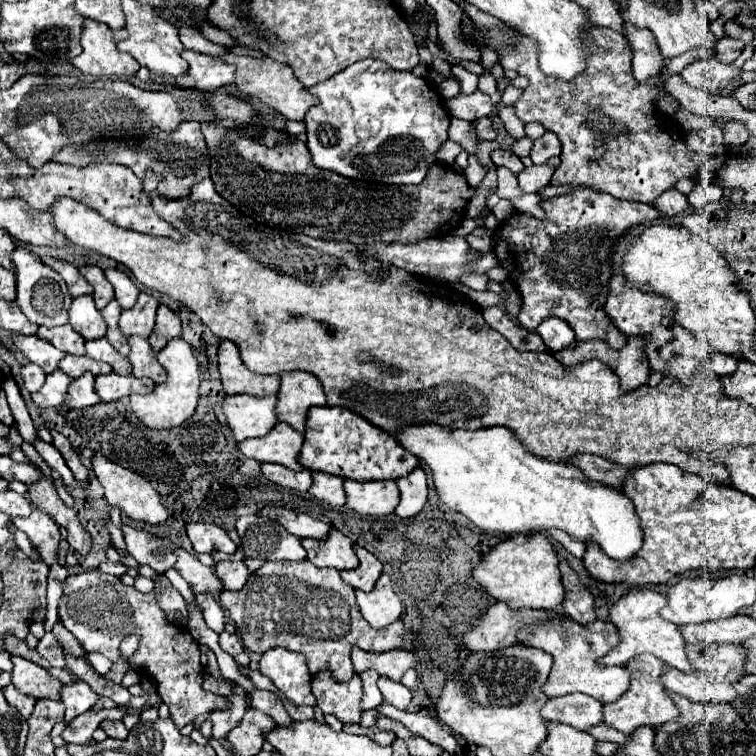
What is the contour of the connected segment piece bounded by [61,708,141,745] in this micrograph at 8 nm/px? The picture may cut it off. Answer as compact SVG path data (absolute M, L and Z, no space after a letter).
M113 708L113 710L99 710L99 712L87 712L77 716L75 720L71 720L71 724L67 724L67 728L63 730L63 740L71 742L71 744L87 745L92 740L93 730L99 728L101 720L111 718L111 720L123 720L127 714L135 714L139 716L141 710L121 710L121 708Z

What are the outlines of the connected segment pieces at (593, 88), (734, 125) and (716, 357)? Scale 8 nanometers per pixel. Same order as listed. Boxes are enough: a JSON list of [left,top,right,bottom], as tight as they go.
[[496,26,693,202],[723,120,749,146],[709,352,737,374]]

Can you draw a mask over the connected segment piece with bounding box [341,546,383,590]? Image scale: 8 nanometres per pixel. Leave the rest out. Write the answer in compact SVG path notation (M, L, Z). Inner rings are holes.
M353 546L355 548L355 554L359 558L359 566L355 570L345 570L341 572L341 578L351 584L353 588L359 588L359 590L373 590L379 574L381 574L381 562L371 554L367 552L365 548L361 546Z

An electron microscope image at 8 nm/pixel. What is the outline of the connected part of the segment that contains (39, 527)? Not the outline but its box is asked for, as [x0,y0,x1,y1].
[13,510,61,566]

